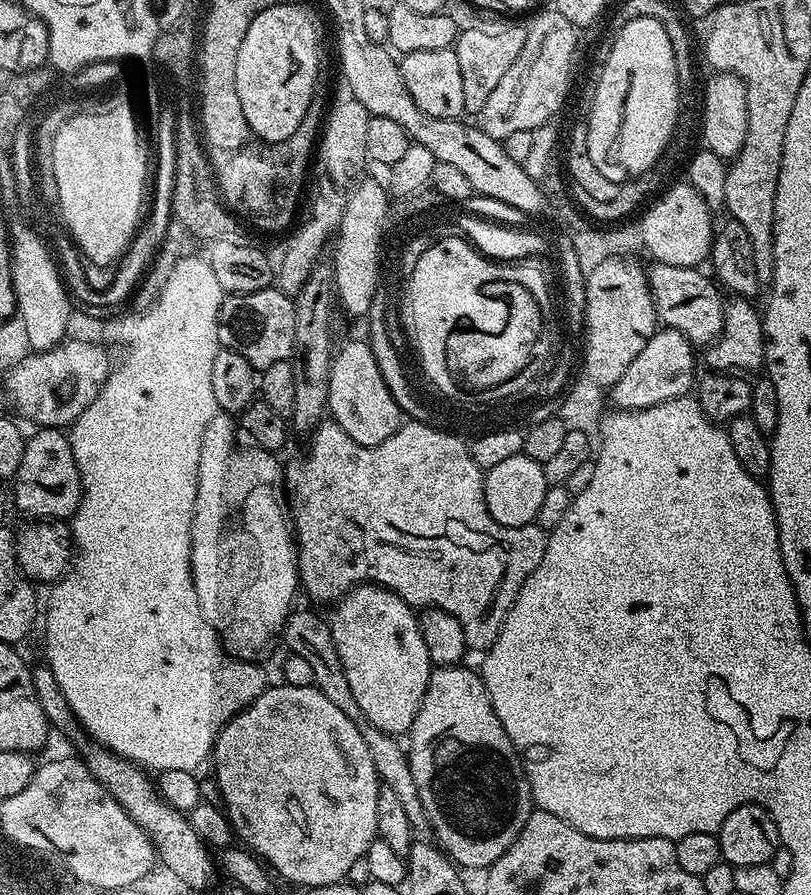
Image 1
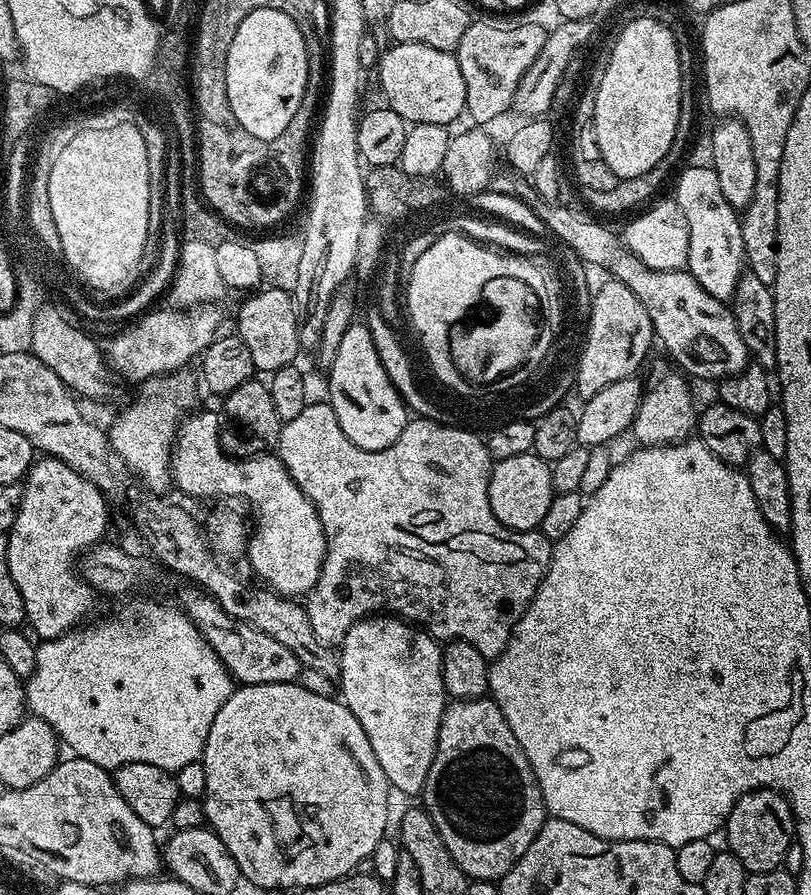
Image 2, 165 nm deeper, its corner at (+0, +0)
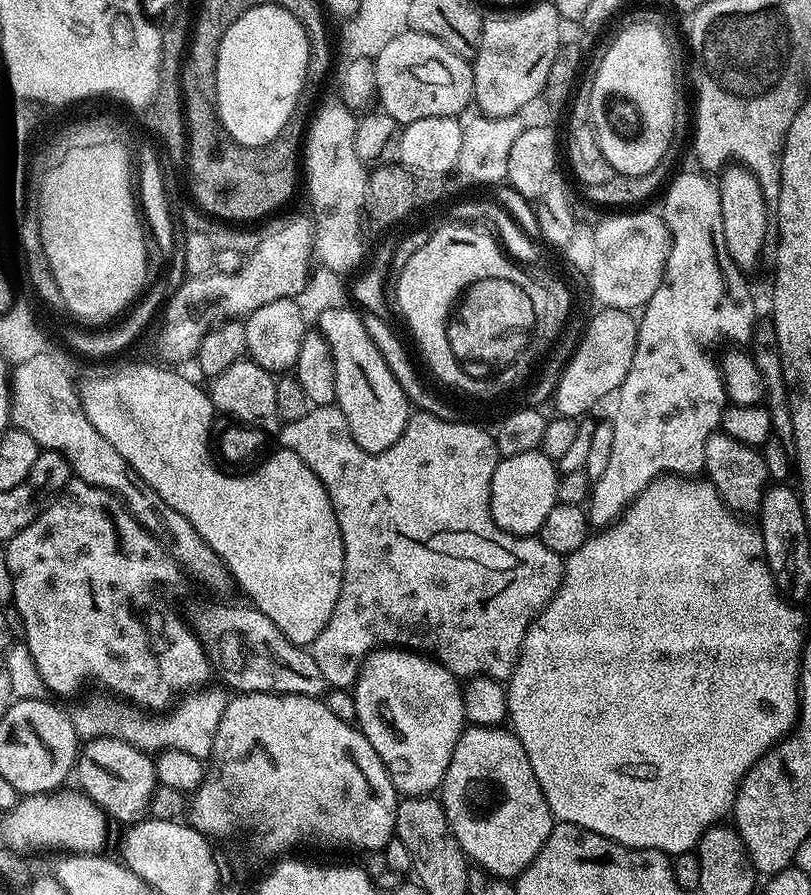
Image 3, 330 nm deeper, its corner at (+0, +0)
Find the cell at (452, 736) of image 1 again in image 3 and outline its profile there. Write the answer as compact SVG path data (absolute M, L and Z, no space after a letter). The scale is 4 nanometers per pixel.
M504 726L465 727L454 746L450 766L446 766L444 780L438 789L438 799L464 855L473 865L485 868L495 876L515 878L524 872L526 866L534 862L538 850L542 850L554 827L552 805L546 802L544 789L538 786L536 772L530 766L528 749L522 746L517 733Z

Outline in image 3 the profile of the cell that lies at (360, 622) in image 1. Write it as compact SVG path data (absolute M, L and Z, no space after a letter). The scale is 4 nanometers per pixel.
M378 648L364 659L360 676L354 685L356 697L355 723L370 746L382 758L397 793L404 796L427 796L435 793L444 780L446 766L454 754L454 746L464 733L464 694L458 677L430 656L410 652L407 648Z

